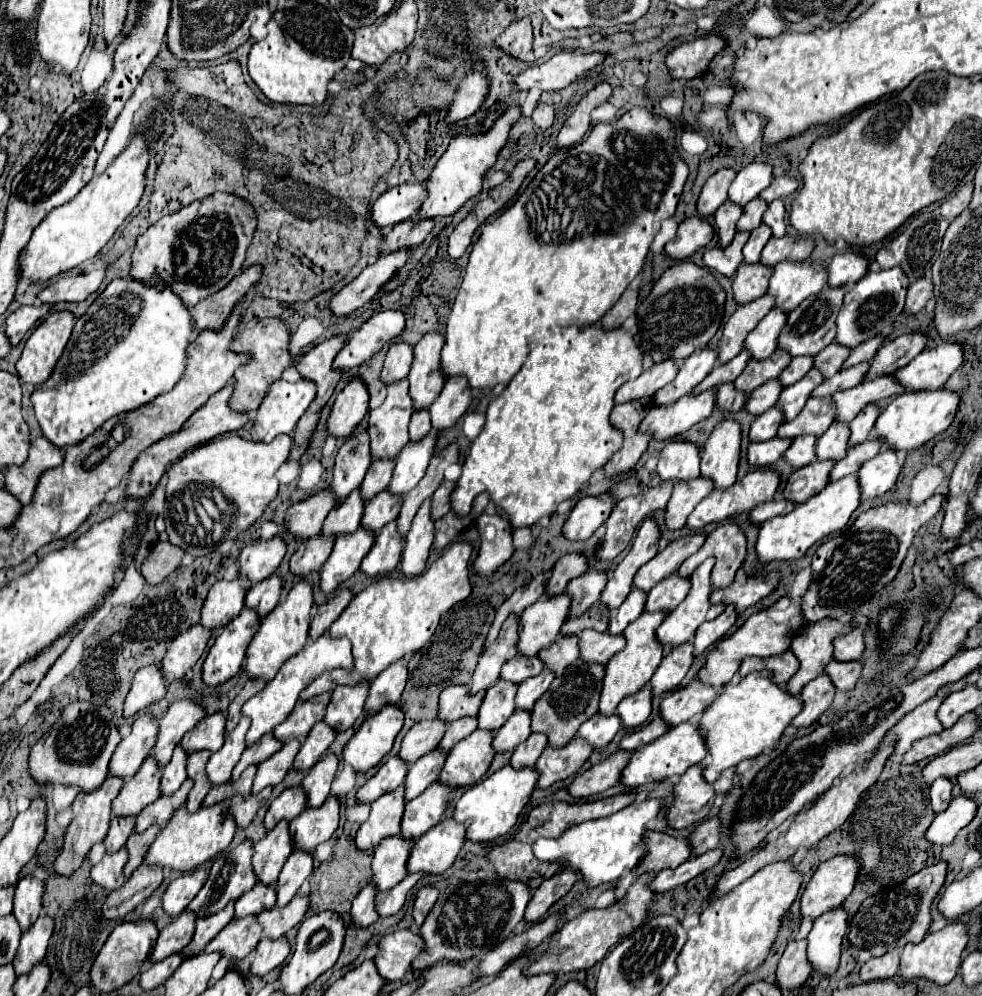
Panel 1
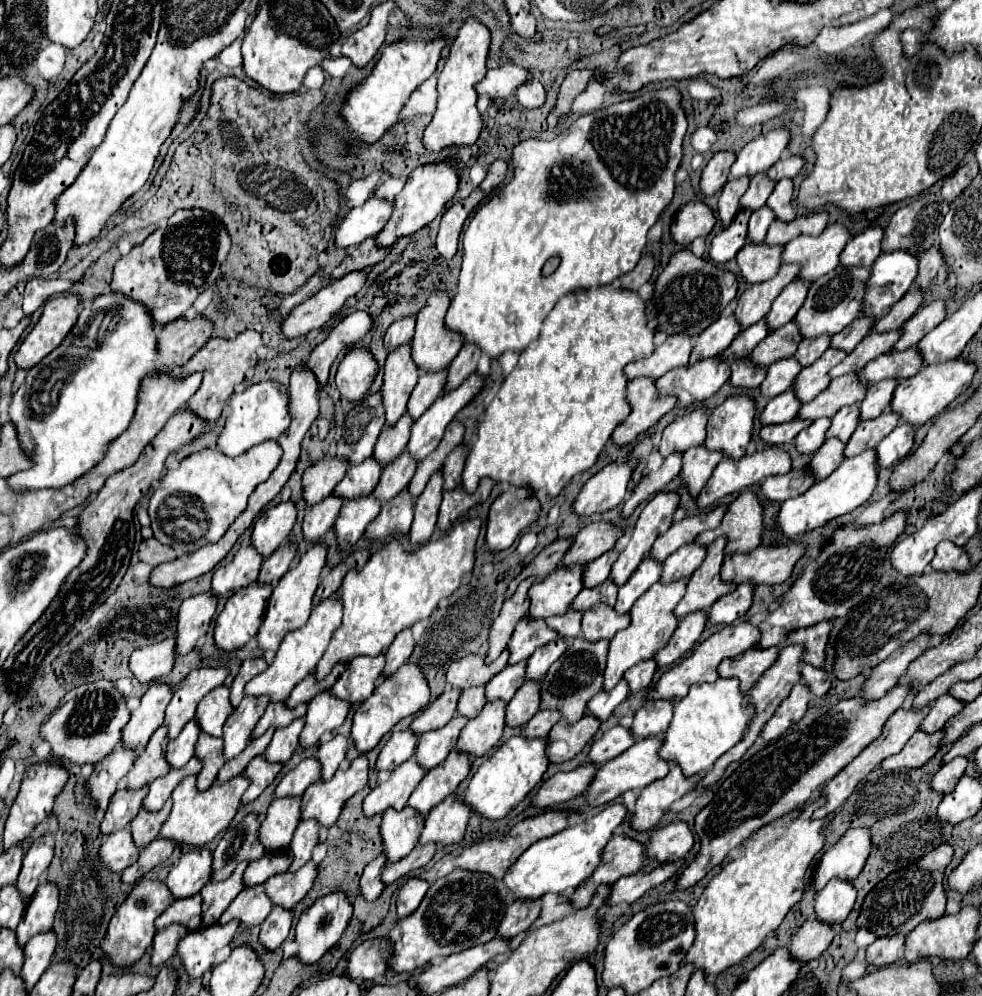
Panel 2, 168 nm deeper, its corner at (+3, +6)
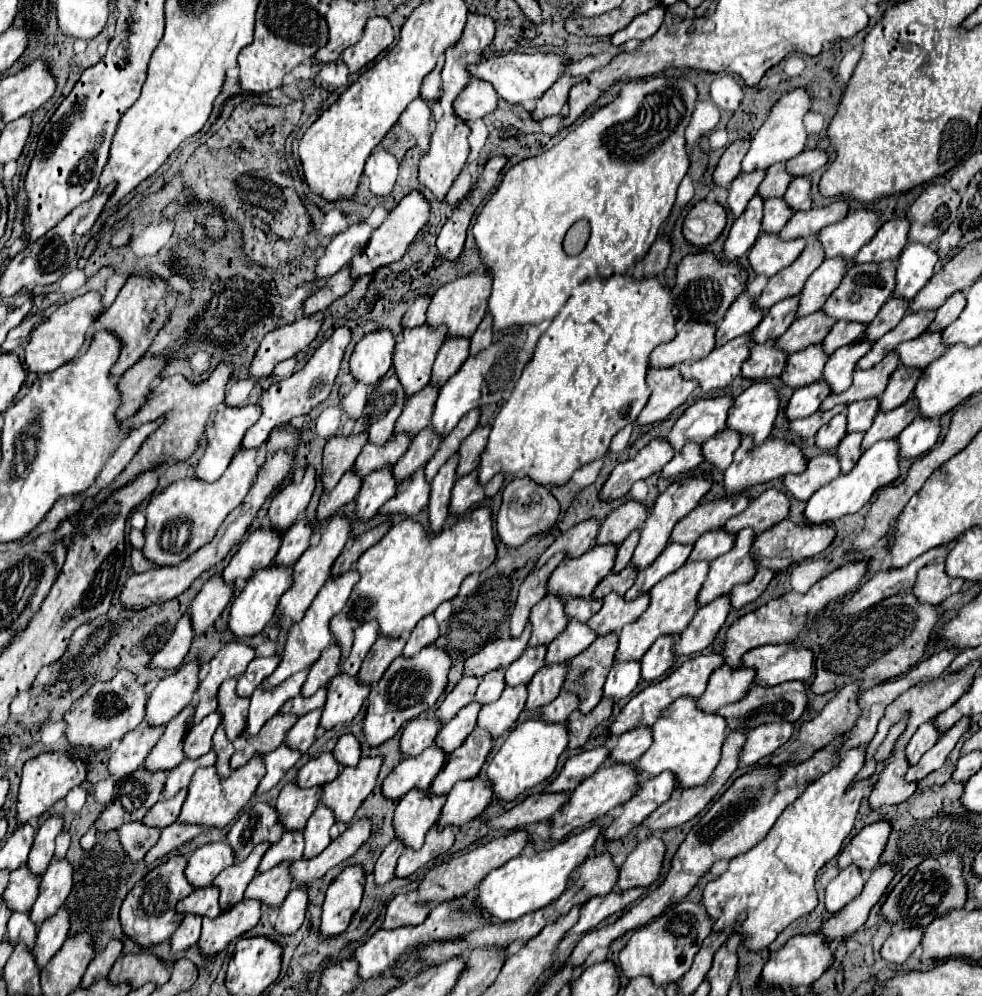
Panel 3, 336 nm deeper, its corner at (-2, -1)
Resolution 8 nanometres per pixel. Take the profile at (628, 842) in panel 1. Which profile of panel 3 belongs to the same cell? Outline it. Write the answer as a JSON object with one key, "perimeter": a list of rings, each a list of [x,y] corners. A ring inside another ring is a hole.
{"perimeter":[[[593,824],[581,830],[579,834],[571,834],[565,842],[559,842],[553,848],[541,850],[531,856],[521,854],[517,858],[511,858],[505,866],[493,870],[479,884],[477,902],[483,906],[487,914],[503,922],[517,920],[529,912],[545,908],[569,888],[569,880],[573,878],[573,872],[591,856],[599,836],[601,836],[601,826]]]}

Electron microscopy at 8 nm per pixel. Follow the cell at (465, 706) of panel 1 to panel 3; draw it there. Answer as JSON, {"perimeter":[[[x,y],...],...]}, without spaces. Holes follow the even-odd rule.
{"perimeter":[[[527,624],[519,638],[507,638],[487,644],[483,650],[479,650],[469,660],[465,660],[465,676],[481,678],[491,670],[507,668],[525,652],[529,636],[531,636],[531,626]]]}

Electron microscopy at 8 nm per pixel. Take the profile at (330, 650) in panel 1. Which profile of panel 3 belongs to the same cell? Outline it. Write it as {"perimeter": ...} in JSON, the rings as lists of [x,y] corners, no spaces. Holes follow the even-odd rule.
{"perimeter":[[[353,568],[353,570],[349,570],[347,574],[343,574],[343,576],[335,578],[335,580],[329,578],[329,580],[325,582],[325,586],[323,586],[321,592],[317,594],[315,602],[311,604],[311,608],[307,610],[307,614],[303,616],[303,620],[301,620],[299,624],[293,624],[293,626],[289,628],[287,642],[285,642],[285,652],[283,652],[283,656],[281,656],[281,662],[279,662],[277,670],[275,670],[269,678],[263,680],[261,686],[265,686],[265,688],[275,688],[275,686],[279,686],[281,682],[285,682],[289,676],[293,676],[295,672],[307,670],[309,666],[313,666],[313,664],[319,660],[321,652],[331,646],[329,620],[331,620],[337,612],[341,612],[341,608],[345,608],[345,604],[347,604],[347,600],[349,600],[349,594],[351,594],[351,588],[353,588],[353,584],[355,584],[357,580],[359,580],[359,574],[357,574],[357,570]]]}

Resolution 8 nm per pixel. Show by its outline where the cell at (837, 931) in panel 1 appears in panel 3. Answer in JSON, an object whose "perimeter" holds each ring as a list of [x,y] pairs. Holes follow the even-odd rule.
{"perimeter":[[[849,866],[839,872],[835,880],[829,882],[825,892],[825,908],[829,914],[837,914],[845,904],[849,904],[855,896],[861,894],[861,888],[865,886],[865,880],[861,876],[861,870],[855,866]]]}

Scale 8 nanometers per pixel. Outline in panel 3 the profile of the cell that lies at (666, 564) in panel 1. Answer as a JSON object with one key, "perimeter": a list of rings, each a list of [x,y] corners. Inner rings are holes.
{"perimeter":[[[745,494],[727,496],[715,502],[705,502],[687,514],[671,534],[671,542],[677,544],[695,544],[697,538],[713,528],[721,528],[729,518],[741,514],[747,508],[749,500]]]}

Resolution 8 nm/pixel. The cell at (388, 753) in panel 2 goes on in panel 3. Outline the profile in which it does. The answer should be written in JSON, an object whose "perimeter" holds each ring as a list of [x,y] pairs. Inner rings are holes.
{"perimeter":[[[427,714],[429,718],[417,718],[411,720],[401,734],[401,742],[399,742],[399,750],[403,756],[419,756],[425,748],[429,748],[441,728],[441,724],[437,722],[437,718],[433,714]]]}

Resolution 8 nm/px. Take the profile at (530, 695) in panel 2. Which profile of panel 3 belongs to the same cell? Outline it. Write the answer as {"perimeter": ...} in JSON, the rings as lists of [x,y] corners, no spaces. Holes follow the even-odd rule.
{"perimeter":[[[553,664],[553,666],[543,666],[533,680],[527,684],[527,710],[541,710],[545,704],[553,702],[563,686],[565,680],[565,668],[567,664]]]}

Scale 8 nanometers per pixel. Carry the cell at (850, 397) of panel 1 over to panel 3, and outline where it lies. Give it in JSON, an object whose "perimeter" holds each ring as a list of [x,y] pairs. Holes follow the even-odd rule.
{"perimeter":[[[925,332],[895,348],[895,352],[899,354],[899,362],[907,368],[917,368],[917,370],[925,370],[945,350],[947,346],[941,344],[939,332]]]}

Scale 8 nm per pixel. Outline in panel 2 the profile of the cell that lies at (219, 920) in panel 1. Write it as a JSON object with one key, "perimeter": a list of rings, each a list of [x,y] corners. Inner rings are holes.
{"perimeter":[[[242,861],[232,877],[224,879],[224,881],[210,881],[202,887],[200,895],[204,899],[202,903],[202,919],[204,923],[202,925],[212,925],[214,921],[220,919],[220,915],[224,913],[224,909],[232,903],[232,897],[236,897],[236,893],[240,893],[240,889],[244,889],[244,881],[242,881],[242,875],[244,875],[244,869],[246,869],[248,861]]]}

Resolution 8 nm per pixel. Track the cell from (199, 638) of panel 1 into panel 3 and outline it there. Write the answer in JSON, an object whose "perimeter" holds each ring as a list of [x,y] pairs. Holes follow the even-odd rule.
{"perimeter":[[[221,576],[211,578],[203,590],[195,596],[193,604],[191,604],[191,624],[193,624],[193,632],[195,636],[205,634],[215,620],[221,616],[221,612],[227,608],[231,596],[233,596],[233,586],[225,584],[225,580]]]}

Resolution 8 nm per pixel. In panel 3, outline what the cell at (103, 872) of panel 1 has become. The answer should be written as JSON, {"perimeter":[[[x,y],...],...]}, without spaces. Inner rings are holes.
{"perimeter":[[[129,822],[119,828],[119,842],[129,860],[133,862],[143,860],[157,840],[159,840],[159,830],[147,828],[141,822]]]}

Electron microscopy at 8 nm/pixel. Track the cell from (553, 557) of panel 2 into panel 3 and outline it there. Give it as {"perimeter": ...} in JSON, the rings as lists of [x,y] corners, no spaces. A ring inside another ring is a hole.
{"perimeter":[[[585,520],[577,526],[573,526],[571,530],[567,530],[565,534],[561,534],[539,558],[537,568],[541,568],[553,554],[557,552],[565,552],[567,558],[577,558],[581,554],[585,554],[589,550],[589,546],[595,544],[595,536],[599,530],[599,520]]]}

